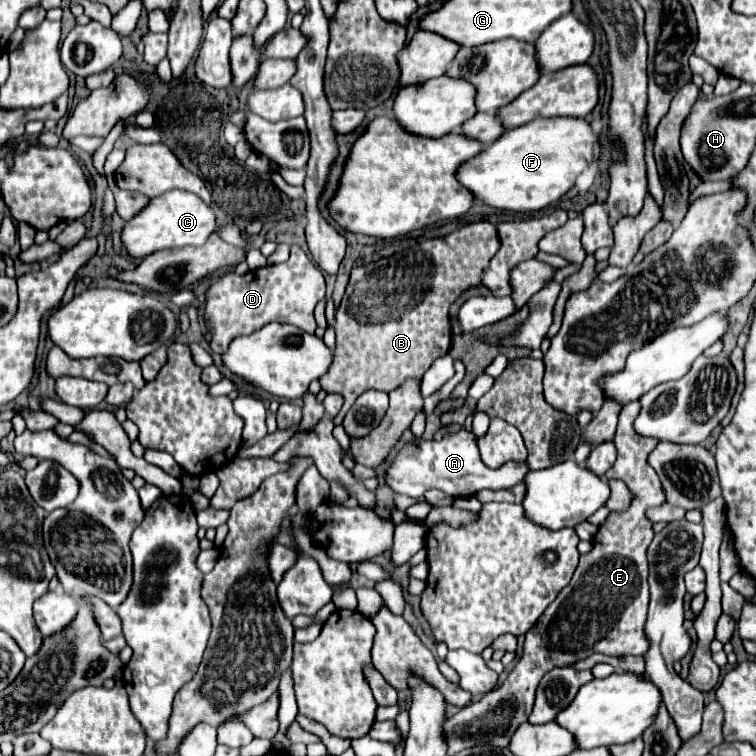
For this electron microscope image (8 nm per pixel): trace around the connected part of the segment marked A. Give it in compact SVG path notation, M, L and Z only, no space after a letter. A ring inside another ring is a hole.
M458 429L456 433L446 433L440 441L412 439L412 443L404 445L386 469L386 485L396 493L404 493L414 499L422 497L430 489L438 489L450 497L472 497L482 489L506 489L522 483L526 473L526 463L506 463L500 469L488 469L480 459L476 435L466 429Z

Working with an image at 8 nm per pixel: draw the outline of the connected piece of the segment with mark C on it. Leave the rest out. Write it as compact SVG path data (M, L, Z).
M166 191L164 195L152 197L148 207L144 207L138 215L134 215L120 233L122 247L132 259L144 259L160 249L168 247L186 247L186 245L202 245L208 235L216 229L216 219L212 209L196 195L188 191Z

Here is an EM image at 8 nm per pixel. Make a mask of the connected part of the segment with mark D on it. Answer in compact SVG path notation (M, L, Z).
M292 245L292 253L286 263L266 265L258 271L248 271L246 275L224 275L206 291L204 325L212 335L210 349L214 353L222 353L236 335L250 335L272 321L296 325L314 333L314 307L320 299L324 299L324 291L326 285L322 271L298 245Z

